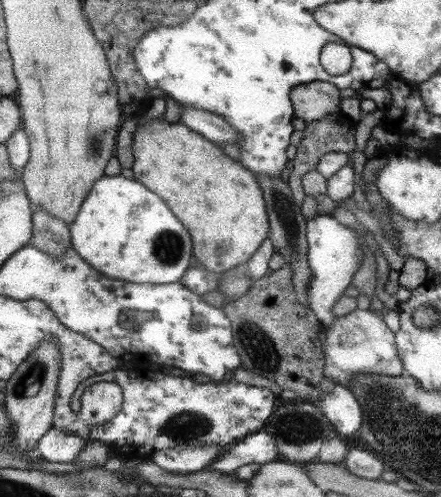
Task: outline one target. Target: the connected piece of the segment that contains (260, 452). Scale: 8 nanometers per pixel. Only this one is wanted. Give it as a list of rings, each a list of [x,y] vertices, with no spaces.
[[[266,430],[258,431],[224,450],[208,469],[232,475],[242,466],[253,463],[264,465],[278,460],[279,457],[276,440]]]

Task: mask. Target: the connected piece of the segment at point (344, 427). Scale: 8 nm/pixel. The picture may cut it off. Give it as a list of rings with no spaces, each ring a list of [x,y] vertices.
[[[338,385],[331,392],[324,393],[318,407],[336,432],[344,436],[354,434],[362,426],[362,408],[354,394],[344,386]]]

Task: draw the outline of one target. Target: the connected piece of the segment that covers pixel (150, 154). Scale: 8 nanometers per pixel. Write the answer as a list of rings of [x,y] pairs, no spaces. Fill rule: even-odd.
[[[162,117],[148,121],[140,122],[132,140],[136,180],[144,182],[144,186],[152,186],[152,190],[156,190],[156,194],[160,194],[160,198],[164,198],[164,202],[168,202],[168,206],[172,206],[172,210],[180,214],[180,222],[184,222],[184,226],[192,230],[192,242],[196,242],[196,262],[213,273],[244,267],[271,232],[266,199],[256,173],[233,159],[219,144],[204,138],[184,124],[168,123]]]

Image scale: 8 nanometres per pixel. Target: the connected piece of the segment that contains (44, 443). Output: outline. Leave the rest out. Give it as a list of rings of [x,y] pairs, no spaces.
[[[52,426],[39,441],[37,448],[45,461],[72,463],[89,439],[82,439],[78,434],[70,434],[70,430],[58,430]]]

